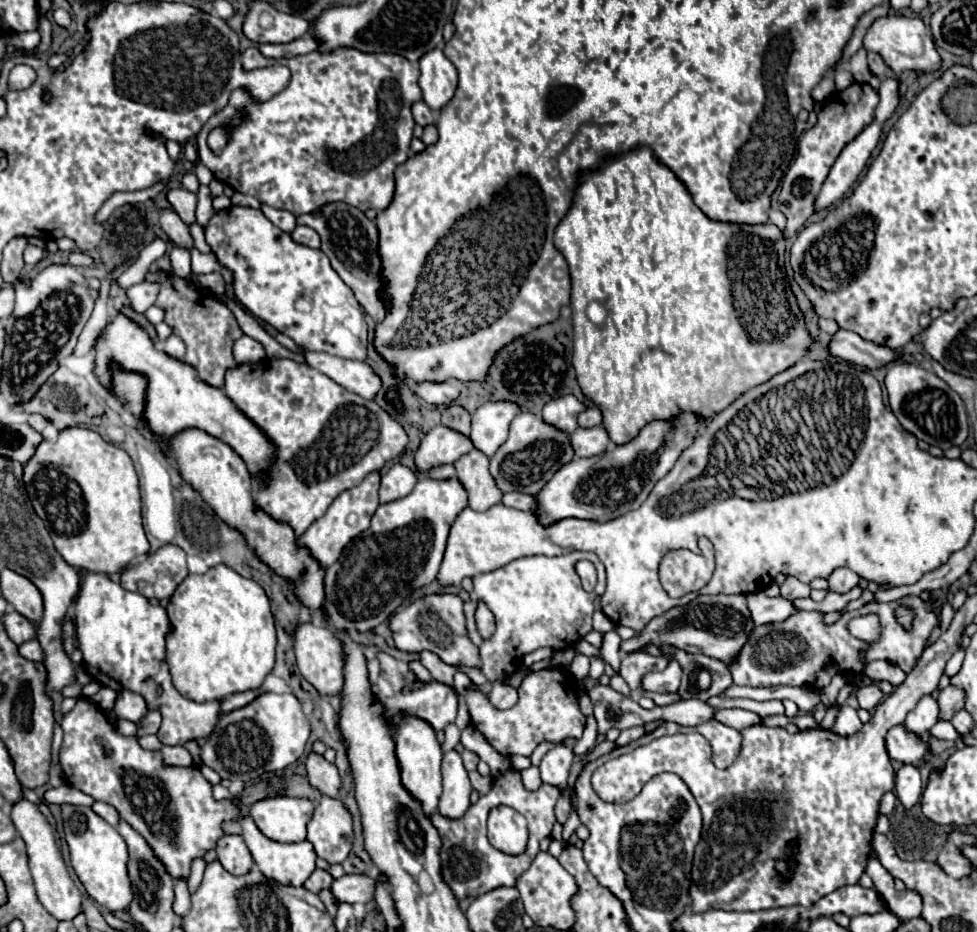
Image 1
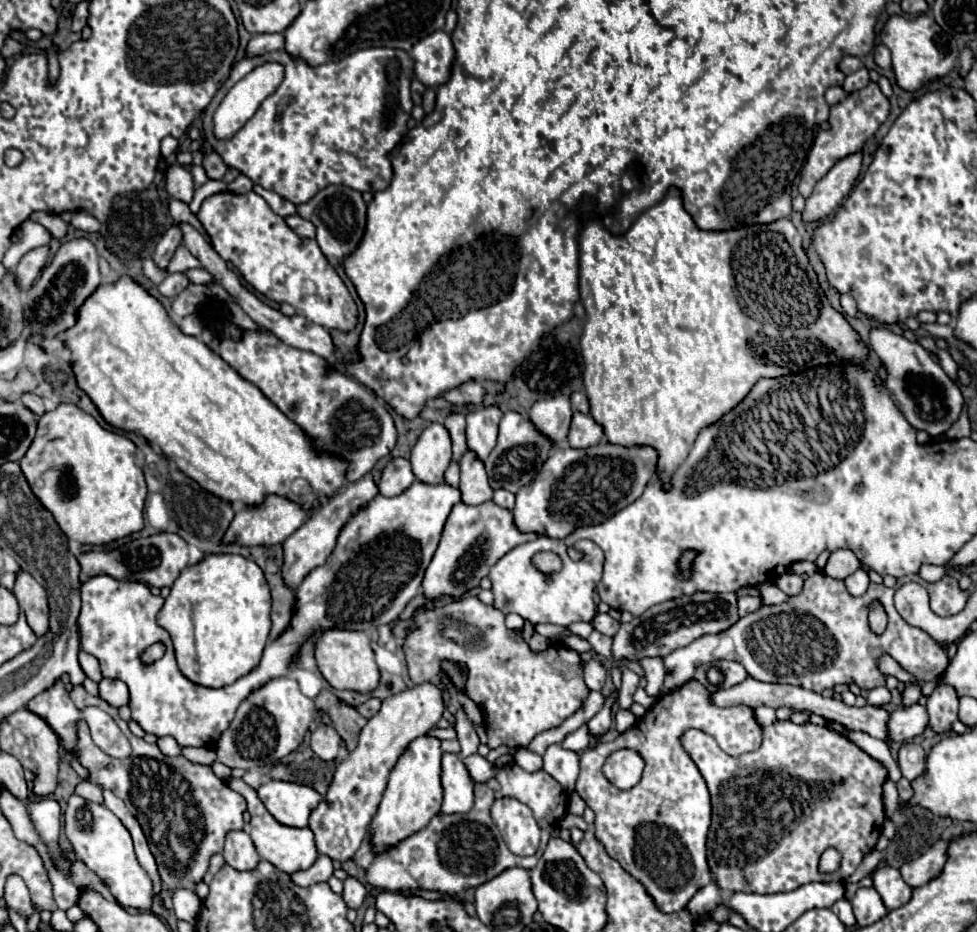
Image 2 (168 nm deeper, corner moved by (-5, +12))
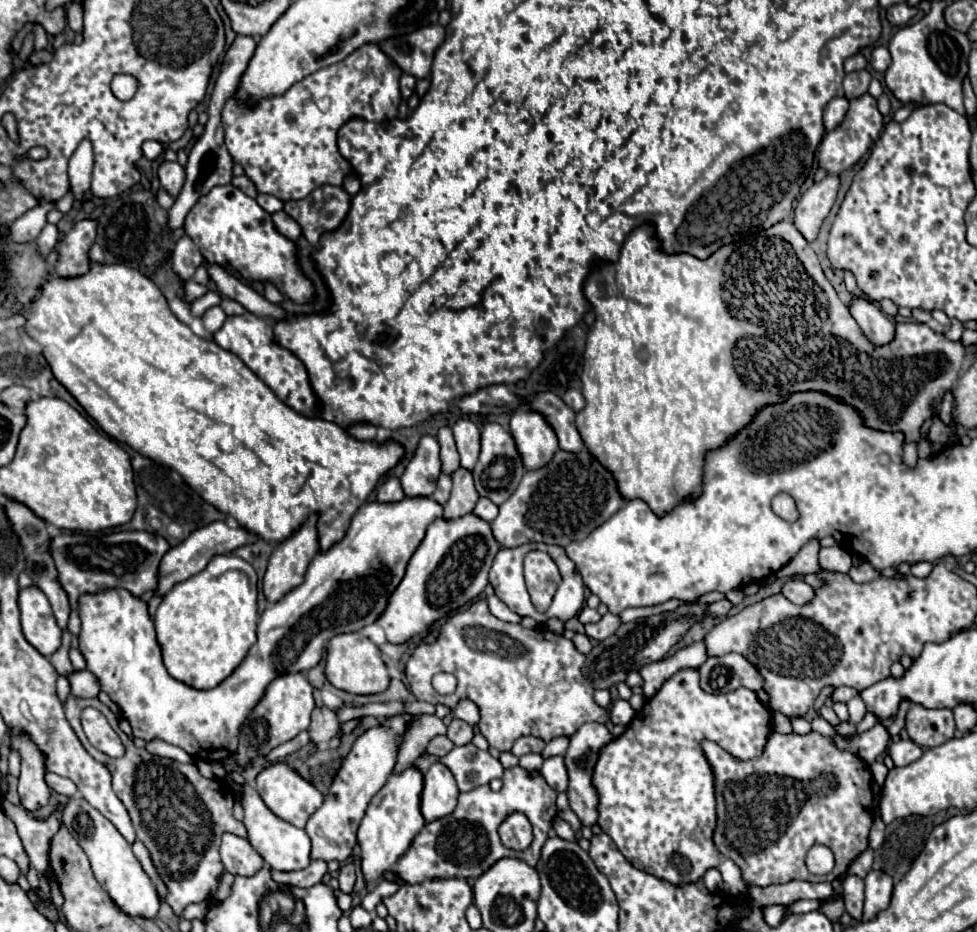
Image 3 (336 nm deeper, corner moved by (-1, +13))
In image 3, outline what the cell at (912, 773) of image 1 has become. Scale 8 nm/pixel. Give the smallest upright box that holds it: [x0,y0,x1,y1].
[889,740,923,766]

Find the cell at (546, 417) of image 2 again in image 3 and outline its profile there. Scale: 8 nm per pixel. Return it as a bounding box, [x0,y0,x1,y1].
[509,408,559,470]

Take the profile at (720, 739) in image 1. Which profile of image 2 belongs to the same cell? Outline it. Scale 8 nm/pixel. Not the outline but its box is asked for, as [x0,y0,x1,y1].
[575,679,763,913]

